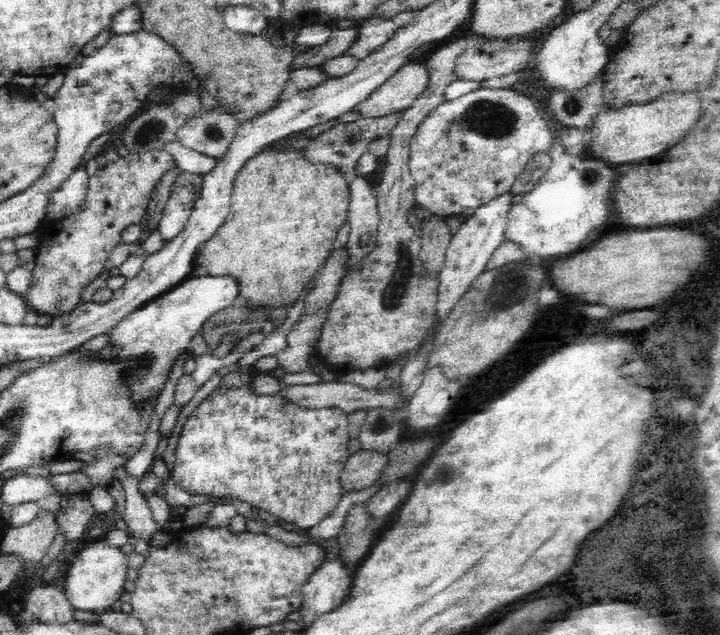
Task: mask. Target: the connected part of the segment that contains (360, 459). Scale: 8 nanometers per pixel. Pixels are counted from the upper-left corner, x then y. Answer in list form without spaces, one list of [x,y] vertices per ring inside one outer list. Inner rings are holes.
[[[360,450],[348,457],[340,472],[340,485],[347,492],[372,486],[388,464],[388,453]]]

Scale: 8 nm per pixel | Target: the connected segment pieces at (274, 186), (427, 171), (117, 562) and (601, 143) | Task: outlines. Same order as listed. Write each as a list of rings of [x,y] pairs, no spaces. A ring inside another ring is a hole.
[[[304,136],[281,143],[276,141],[269,149],[263,149],[248,159],[234,180],[231,208],[226,222],[197,252],[198,264],[206,266],[208,275],[234,277],[238,282],[238,293],[250,300],[250,308],[292,308],[294,302],[302,296],[308,281],[316,276],[331,254],[338,231],[347,222],[349,183],[334,166],[313,164],[302,153],[294,151],[302,150],[302,142],[308,140],[310,137]]]
[[[480,87],[456,99],[445,100],[422,119],[410,138],[409,167],[415,183],[415,202],[432,215],[462,214],[469,217],[480,206],[507,194],[534,154],[550,154],[551,138],[552,132],[530,97],[510,88]]]
[[[106,540],[81,545],[75,552],[76,556],[67,569],[62,594],[66,596],[68,605],[74,609],[90,610],[101,615],[108,611],[108,607],[124,592],[124,584],[128,580],[128,568],[130,568],[126,552],[122,547],[111,546]]]
[[[701,91],[664,93],[648,103],[634,103],[620,108],[609,107],[594,118],[594,136],[590,140],[590,154],[596,159],[608,160],[612,166],[658,156],[668,146],[684,138],[702,116]]]

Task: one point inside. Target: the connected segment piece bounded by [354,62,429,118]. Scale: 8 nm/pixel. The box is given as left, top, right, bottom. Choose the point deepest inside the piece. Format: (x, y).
(396, 94)

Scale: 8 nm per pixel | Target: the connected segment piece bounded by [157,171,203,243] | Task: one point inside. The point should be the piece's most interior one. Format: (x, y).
(187, 189)

